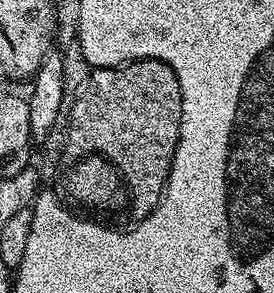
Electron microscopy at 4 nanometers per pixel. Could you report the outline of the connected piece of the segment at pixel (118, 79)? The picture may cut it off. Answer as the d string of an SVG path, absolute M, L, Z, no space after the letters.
M138 58L135 62L127 63L123 66L105 66L96 68L89 73L87 84L80 90L80 95L76 98L74 108L70 112L70 120L66 124L68 130L68 143L65 144L63 153L69 154L72 160L79 160L88 155L100 155L109 162L122 179L123 185L128 185L128 194L132 197L132 214L133 219L139 220L150 216L150 212L154 212L154 208L160 206L160 201L164 198L164 190L168 186L168 177L172 171L172 161L174 160L174 152L178 148L178 140L180 139L180 125L182 124L182 92L178 88L178 76L174 72L174 68L170 68L170 64L166 64L157 58Z

